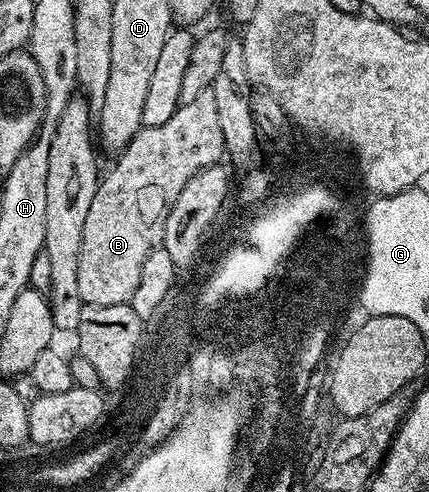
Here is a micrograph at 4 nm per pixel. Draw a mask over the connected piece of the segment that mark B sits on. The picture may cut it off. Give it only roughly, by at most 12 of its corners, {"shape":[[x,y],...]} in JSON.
{"shape":[[211,91],[98,181],[83,304],[130,303],[172,201],[226,146]]}

